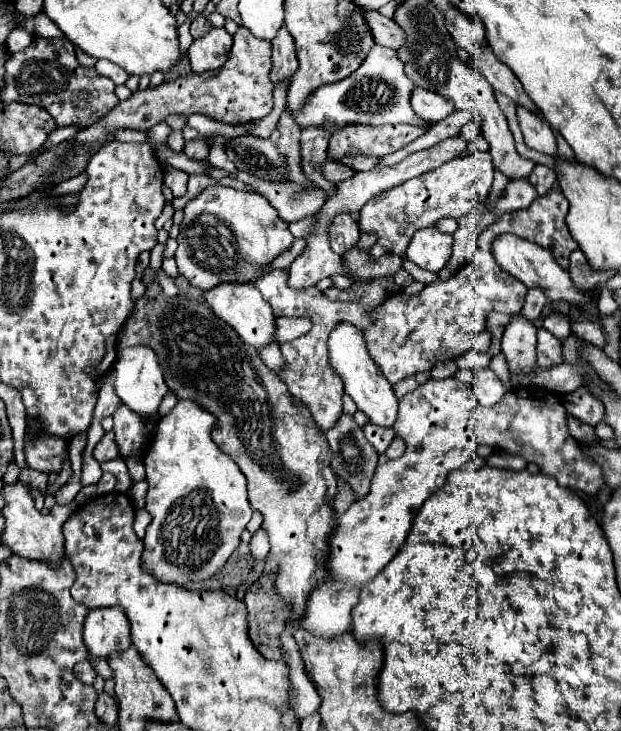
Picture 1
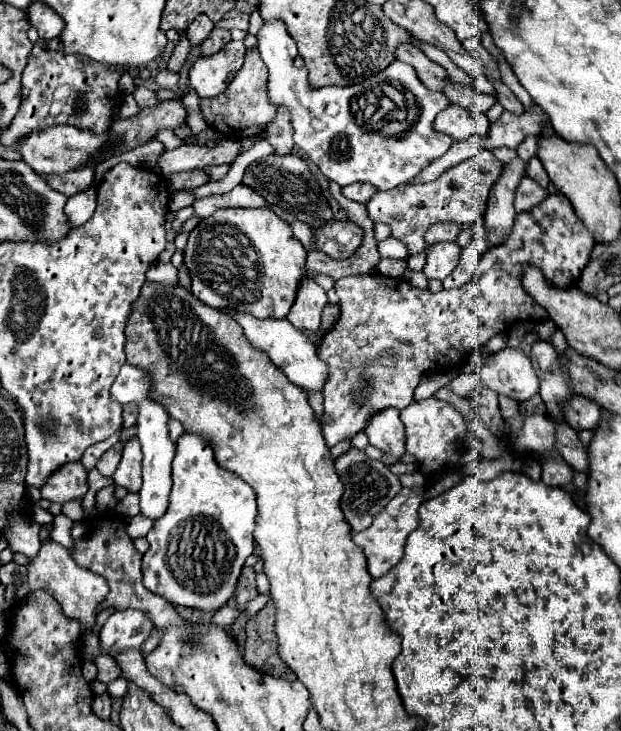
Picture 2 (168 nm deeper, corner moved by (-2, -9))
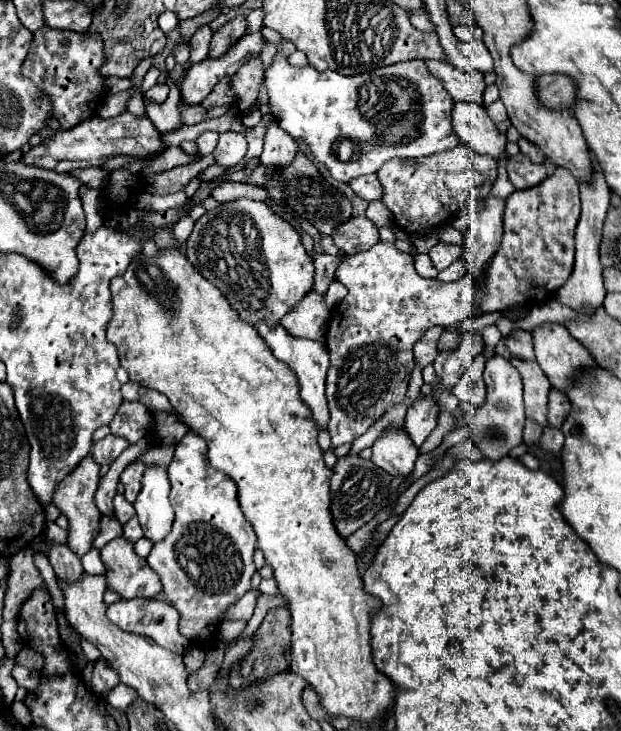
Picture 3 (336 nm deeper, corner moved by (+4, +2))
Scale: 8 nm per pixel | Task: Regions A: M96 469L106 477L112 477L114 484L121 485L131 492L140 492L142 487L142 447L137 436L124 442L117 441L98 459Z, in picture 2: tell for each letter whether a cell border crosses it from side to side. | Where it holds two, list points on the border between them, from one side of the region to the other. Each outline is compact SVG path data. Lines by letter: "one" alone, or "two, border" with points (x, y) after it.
A: two, border (123, 442), (121, 455), (112, 476)

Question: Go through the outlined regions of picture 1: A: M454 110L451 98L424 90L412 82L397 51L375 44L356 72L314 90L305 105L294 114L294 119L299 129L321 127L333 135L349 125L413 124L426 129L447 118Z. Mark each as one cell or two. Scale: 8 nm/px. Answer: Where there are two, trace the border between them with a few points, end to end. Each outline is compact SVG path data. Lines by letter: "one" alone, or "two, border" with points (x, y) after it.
A: two, border (418, 88), (409, 96), (409, 105), (418, 116), (432, 123)

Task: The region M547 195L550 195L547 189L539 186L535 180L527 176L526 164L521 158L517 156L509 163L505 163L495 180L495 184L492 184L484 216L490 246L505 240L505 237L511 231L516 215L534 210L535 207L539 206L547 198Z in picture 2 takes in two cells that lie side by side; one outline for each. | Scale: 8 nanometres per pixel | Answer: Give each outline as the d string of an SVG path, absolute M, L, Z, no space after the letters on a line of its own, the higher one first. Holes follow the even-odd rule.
M517 156L503 165L495 184L492 184L484 216L490 246L503 242L511 231L518 215L514 208L516 189L525 176L526 164Z
M528 176L523 177L522 183L519 183L515 193L515 212L524 214L527 211L534 210L547 198L547 195L550 195L547 189L539 186L535 180Z

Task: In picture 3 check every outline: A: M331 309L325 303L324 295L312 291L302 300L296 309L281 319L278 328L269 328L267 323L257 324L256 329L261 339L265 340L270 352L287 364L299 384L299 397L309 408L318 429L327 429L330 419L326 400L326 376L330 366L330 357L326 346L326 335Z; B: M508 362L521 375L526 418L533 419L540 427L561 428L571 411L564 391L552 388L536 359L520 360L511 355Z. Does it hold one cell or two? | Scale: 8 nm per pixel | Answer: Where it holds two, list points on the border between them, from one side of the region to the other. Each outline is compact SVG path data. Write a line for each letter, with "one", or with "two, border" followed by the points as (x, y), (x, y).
A: two, border (279, 325), (295, 338), (308, 338), (324, 342)
B: two, border (552, 388), (547, 396), (547, 408), (545, 411), (545, 422), (547, 424)

